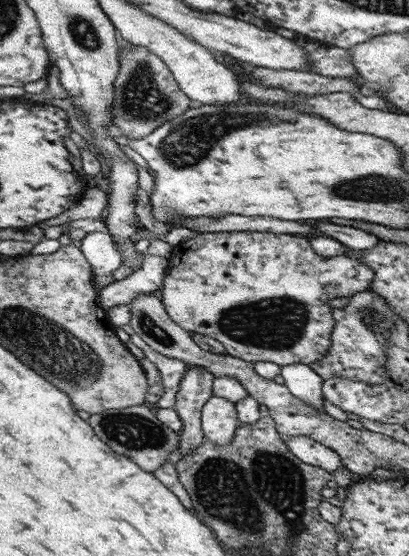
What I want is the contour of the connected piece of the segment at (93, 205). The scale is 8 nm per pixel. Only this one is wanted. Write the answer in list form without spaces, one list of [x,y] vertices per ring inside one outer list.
[[[103,185],[93,186],[84,191],[84,197],[79,204],[71,206],[57,217],[51,217],[40,223],[41,229],[58,226],[77,219],[101,218],[101,212],[108,206],[108,199]]]

